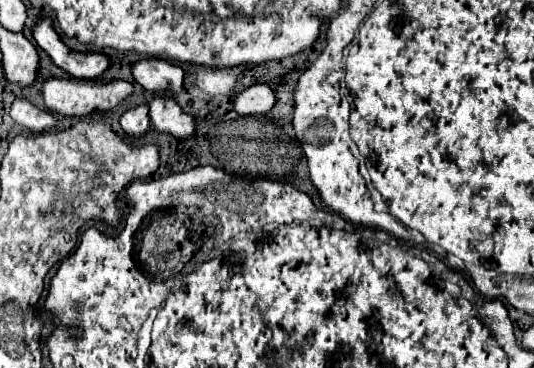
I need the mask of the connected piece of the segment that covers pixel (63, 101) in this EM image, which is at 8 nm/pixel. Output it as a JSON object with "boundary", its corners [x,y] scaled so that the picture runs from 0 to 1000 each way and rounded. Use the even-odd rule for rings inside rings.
{"boundary":[[[96,212],[81,228],[84,288],[118,315],[159,315],[174,299],[208,299],[249,255],[249,228],[234,217],[212,217],[204,228],[144,223]]]}

